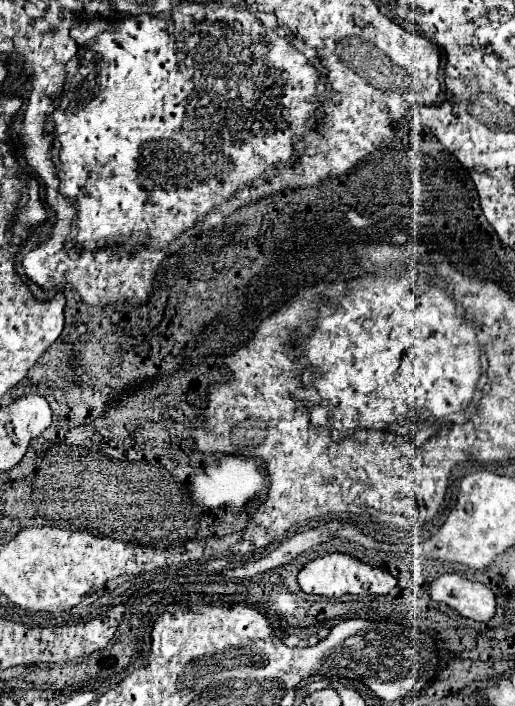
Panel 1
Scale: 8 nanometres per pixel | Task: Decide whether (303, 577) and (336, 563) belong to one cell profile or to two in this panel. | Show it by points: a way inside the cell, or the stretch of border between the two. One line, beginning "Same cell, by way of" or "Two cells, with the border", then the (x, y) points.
Same cell, by way of (329, 565)

